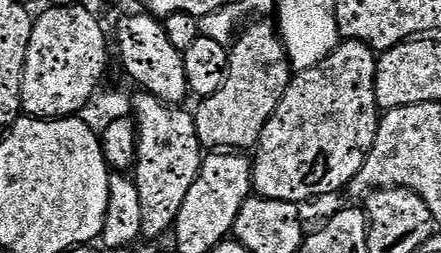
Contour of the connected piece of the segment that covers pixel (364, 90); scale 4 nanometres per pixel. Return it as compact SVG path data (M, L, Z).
M358 40L338 43L337 49L319 66L297 72L292 77L267 126L263 126L261 140L255 145L257 156L253 162L253 192L263 198L279 202L304 205L316 196L329 196L332 192L345 192L349 183L363 170L367 154L375 142L381 116L377 107L375 80L379 56L369 45Z

